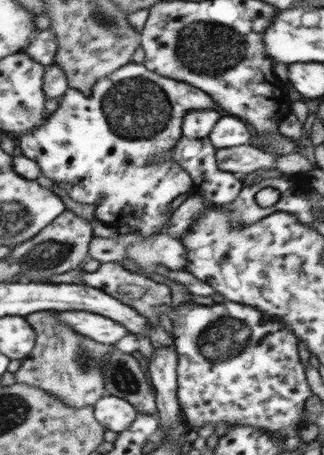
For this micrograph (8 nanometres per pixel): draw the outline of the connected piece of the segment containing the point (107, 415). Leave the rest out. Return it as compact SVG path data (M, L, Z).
M109 395L96 401L93 412L106 430L115 431L117 434L123 432L137 415L137 411L129 401Z

